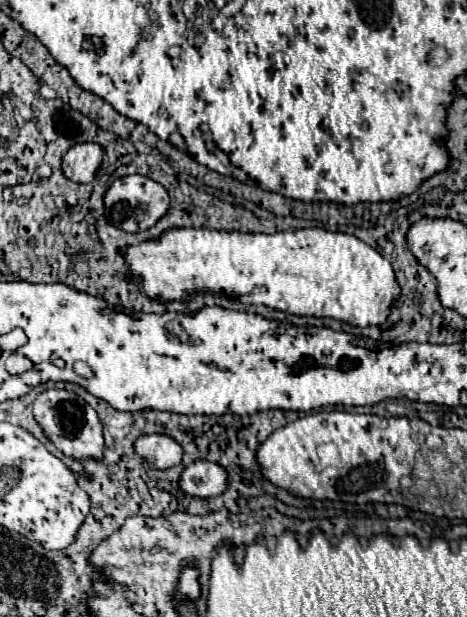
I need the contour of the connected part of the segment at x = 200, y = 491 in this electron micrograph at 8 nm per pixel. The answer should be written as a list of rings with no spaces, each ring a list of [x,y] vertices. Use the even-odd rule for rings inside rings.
[[[195,461],[185,467],[181,489],[193,497],[217,497],[227,489],[227,471],[213,461]]]

